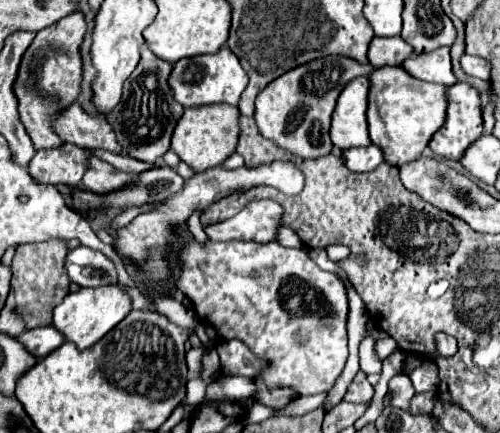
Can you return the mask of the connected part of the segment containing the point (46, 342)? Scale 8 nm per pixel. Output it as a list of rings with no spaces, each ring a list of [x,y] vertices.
[[[44,326],[44,328],[34,328],[24,336],[18,336],[18,342],[22,342],[26,350],[36,358],[44,358],[56,348],[60,348],[60,344],[64,344],[66,340],[62,340],[62,334],[54,326]]]

